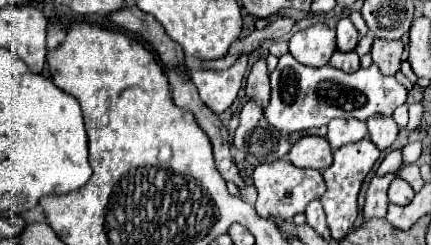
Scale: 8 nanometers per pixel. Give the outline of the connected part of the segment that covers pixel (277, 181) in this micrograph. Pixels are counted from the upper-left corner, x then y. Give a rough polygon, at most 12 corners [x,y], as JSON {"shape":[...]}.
{"shape":[[287,159],[253,171],[257,213],[283,221],[325,193],[315,169]]}

